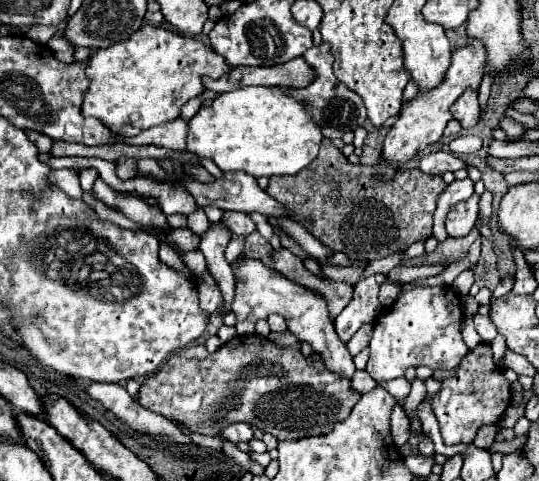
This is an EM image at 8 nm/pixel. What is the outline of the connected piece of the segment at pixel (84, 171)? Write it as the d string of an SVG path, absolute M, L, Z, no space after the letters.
M81 168L81 170L77 170L77 174L79 174L79 180L81 180L81 188L87 190L87 192L93 192L93 182L99 176L97 170L93 170L93 168Z

